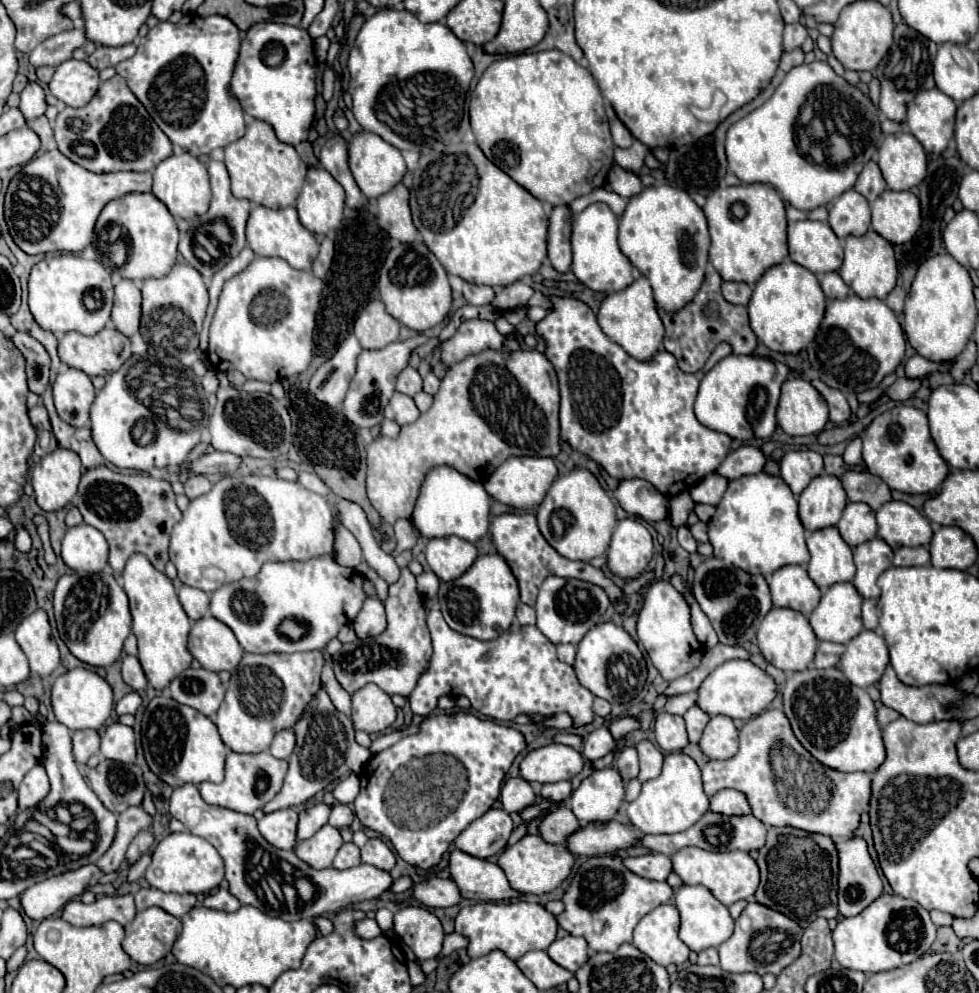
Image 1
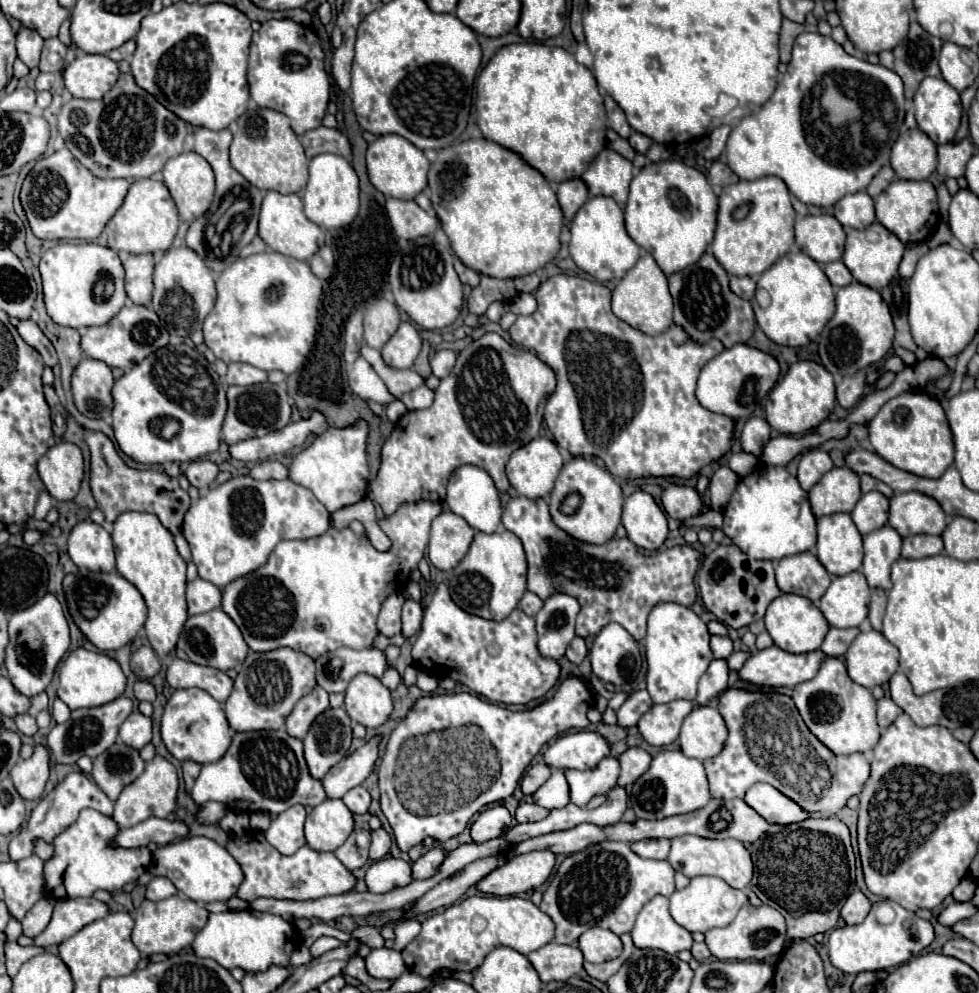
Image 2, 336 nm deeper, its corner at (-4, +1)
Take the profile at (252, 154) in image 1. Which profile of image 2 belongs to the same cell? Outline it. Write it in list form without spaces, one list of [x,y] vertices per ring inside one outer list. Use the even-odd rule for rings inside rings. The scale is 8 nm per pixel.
[[[250,105],[250,109],[238,119],[238,129],[230,147],[230,163],[242,177],[262,191],[288,195],[302,191],[308,183],[308,157],[304,155],[304,147],[290,129],[288,117],[272,109]]]

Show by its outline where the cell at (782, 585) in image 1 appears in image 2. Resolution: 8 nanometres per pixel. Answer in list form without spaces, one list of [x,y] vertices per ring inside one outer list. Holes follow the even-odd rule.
[[[810,551],[784,557],[774,561],[774,565],[776,583],[782,593],[794,593],[810,601],[818,601],[830,585],[828,571],[824,571],[822,563]]]

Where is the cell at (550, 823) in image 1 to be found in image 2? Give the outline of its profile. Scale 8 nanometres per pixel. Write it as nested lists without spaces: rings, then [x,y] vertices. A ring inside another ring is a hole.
[[[522,803],[518,809],[516,809],[516,819],[518,823],[536,823],[540,819],[544,819],[550,811],[536,805],[536,803]]]

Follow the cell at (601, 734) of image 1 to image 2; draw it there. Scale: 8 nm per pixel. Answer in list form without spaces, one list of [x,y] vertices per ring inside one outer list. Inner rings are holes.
[[[636,691],[632,693],[626,703],[618,709],[616,717],[618,717],[618,725],[620,727],[634,727],[638,723],[638,719],[652,707],[652,699],[648,695],[648,691]]]

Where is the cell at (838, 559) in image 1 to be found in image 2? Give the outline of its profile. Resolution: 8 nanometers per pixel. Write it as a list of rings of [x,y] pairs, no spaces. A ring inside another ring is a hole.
[[[848,513],[818,519],[816,557],[834,577],[848,575],[862,567],[862,535]]]

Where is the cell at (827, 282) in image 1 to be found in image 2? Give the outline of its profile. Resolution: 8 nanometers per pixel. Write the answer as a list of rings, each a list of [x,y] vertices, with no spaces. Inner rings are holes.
[[[842,261],[826,263],[826,265],[824,265],[824,273],[826,273],[826,277],[830,279],[830,283],[832,283],[834,287],[844,287],[844,285],[852,283],[852,275],[850,275],[848,267],[844,267]]]

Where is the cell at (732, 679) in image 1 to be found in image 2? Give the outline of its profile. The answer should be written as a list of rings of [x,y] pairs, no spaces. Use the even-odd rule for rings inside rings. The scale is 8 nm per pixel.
[[[772,645],[764,651],[752,653],[744,667],[738,671],[742,681],[768,687],[796,687],[816,675],[824,653],[812,651],[804,655],[792,655]]]

